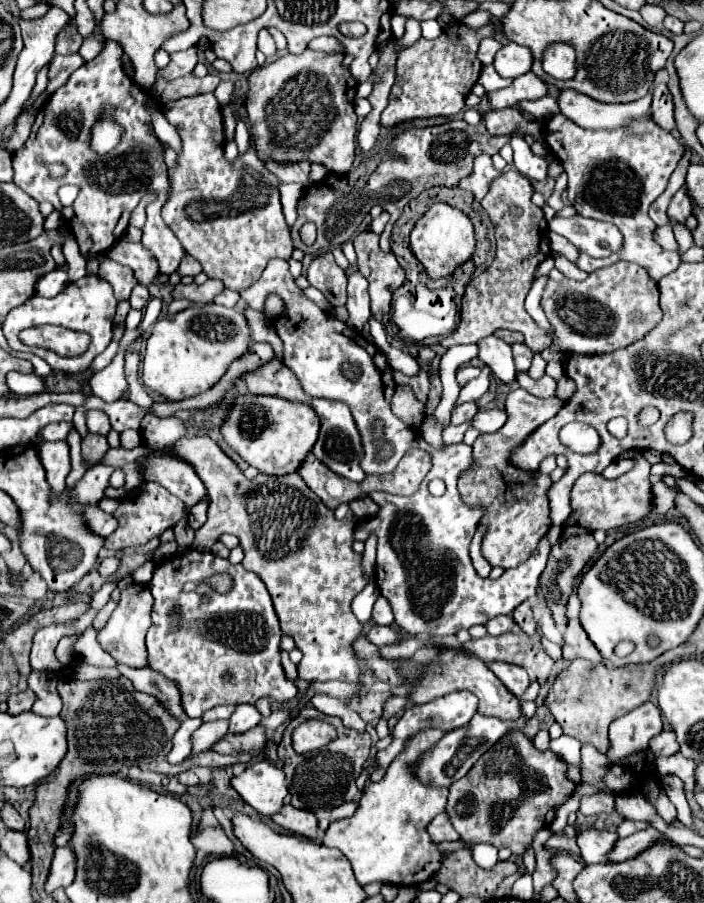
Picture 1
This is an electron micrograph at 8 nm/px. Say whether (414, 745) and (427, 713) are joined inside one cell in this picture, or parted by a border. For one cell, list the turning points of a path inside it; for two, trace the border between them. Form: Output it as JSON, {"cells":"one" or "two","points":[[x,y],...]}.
{"cells":"two","points":[[371,782],[379,782],[385,777],[387,767],[403,750],[405,741],[409,737],[416,735],[419,731],[426,728],[437,728],[444,732]]}

